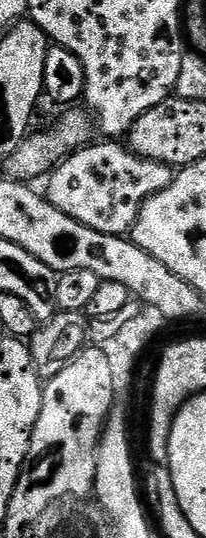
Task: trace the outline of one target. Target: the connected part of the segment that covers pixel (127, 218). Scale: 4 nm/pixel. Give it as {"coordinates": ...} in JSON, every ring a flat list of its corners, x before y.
{"coordinates":[[104,139,101,142,101,145,89,143,77,149,47,174,46,196,50,204,70,215,70,219,94,227,94,231,123,237,131,234,146,199,170,187,174,169,166,163,138,155,119,140]]}

